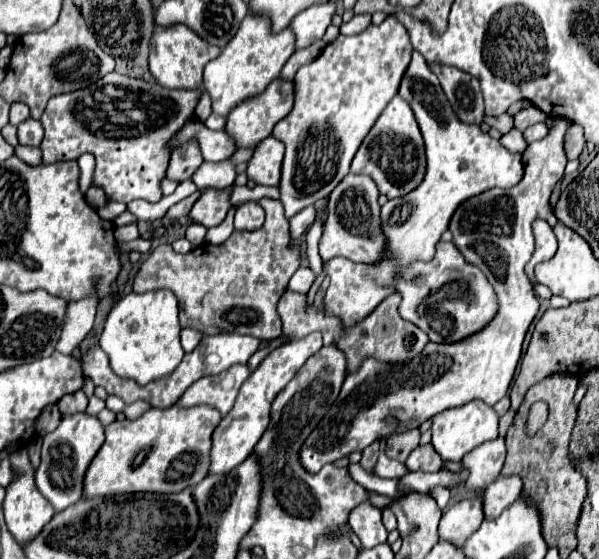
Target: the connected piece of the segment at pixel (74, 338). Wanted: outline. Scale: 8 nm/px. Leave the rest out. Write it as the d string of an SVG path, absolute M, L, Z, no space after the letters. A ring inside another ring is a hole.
M85 297L81 301L69 303L69 313L63 325L63 335L57 343L59 353L71 355L71 351L79 347L79 343L85 339L85 335L93 327L95 309L97 309L97 297Z

